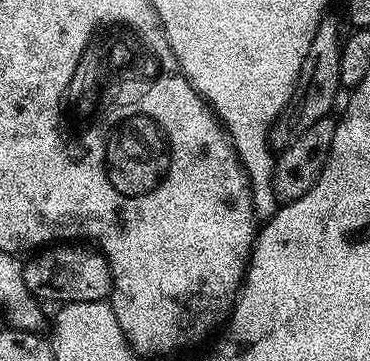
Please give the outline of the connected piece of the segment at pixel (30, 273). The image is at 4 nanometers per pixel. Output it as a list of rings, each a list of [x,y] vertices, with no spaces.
[[[58,244],[37,253],[23,265],[25,285],[42,301],[56,300],[58,304],[72,301],[100,301],[110,297],[113,288],[110,264],[106,257],[95,249],[86,250],[77,244]]]

